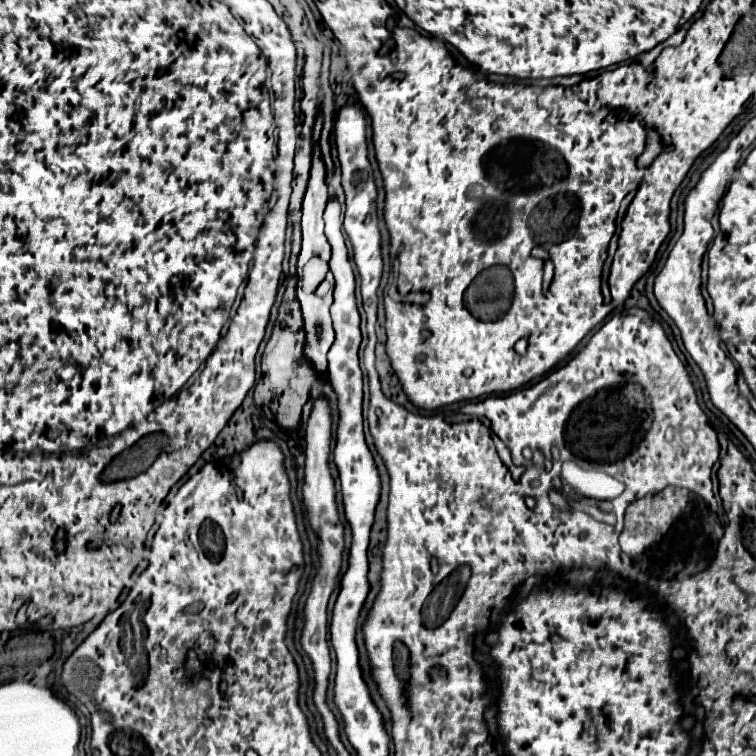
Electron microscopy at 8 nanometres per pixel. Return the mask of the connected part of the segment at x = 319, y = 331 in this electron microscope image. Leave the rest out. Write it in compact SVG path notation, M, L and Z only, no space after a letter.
M331 270L315 290L305 290L299 282L297 298L301 302L305 330L309 336L309 348L305 348L305 354L309 356L309 360L313 360L313 364L317 364L319 372L327 372L327 352L335 336L331 328L331 316L329 316L329 306L333 302Z

